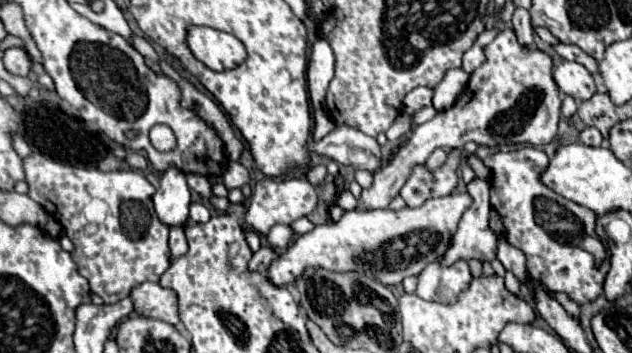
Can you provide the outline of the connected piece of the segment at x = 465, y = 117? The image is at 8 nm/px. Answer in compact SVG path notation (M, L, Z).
M510 28L500 30L498 36L484 48L484 54L486 62L472 72L468 90L452 108L438 112L434 120L412 130L408 144L400 148L388 164L374 172L374 182L370 188L362 190L356 210L388 208L416 166L422 166L436 148L462 148L464 136L466 142L472 140L484 146L506 146L520 142L544 146L554 140L558 132L560 98L552 78L550 56L542 50L522 48L514 36L514 30Z

